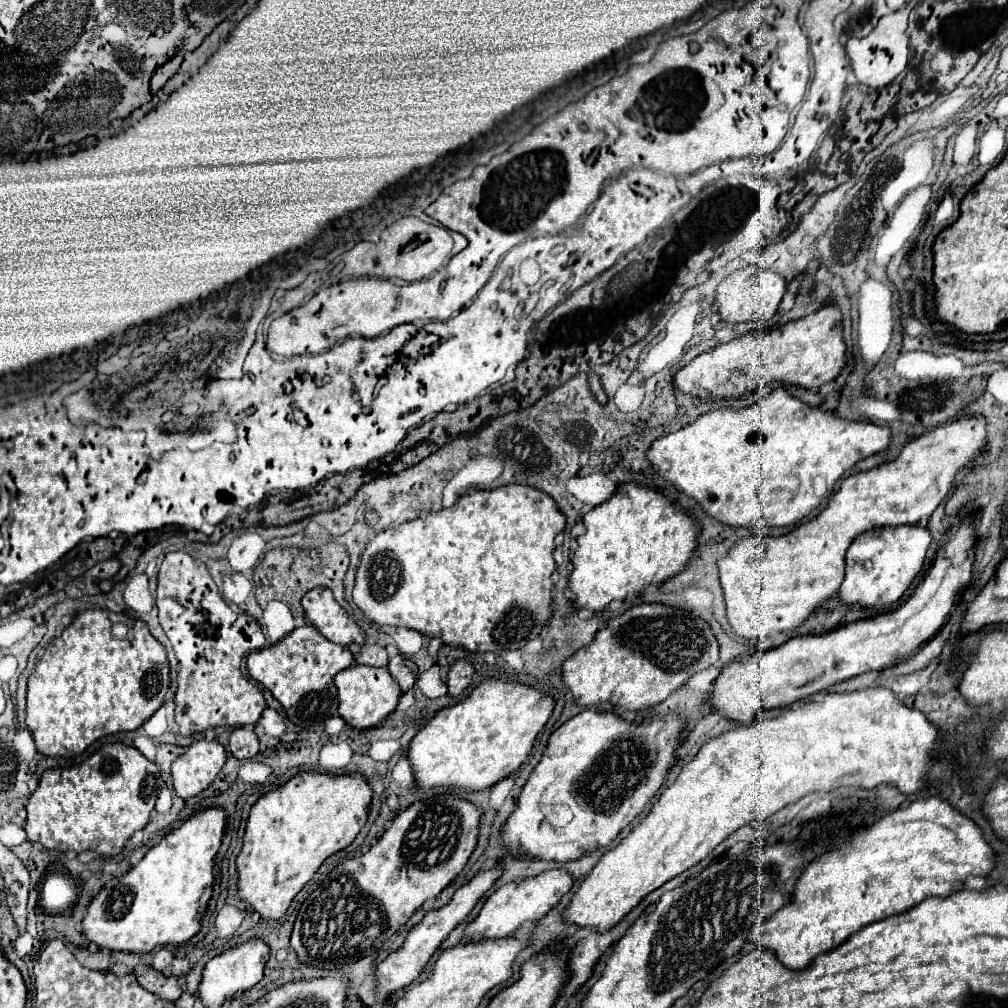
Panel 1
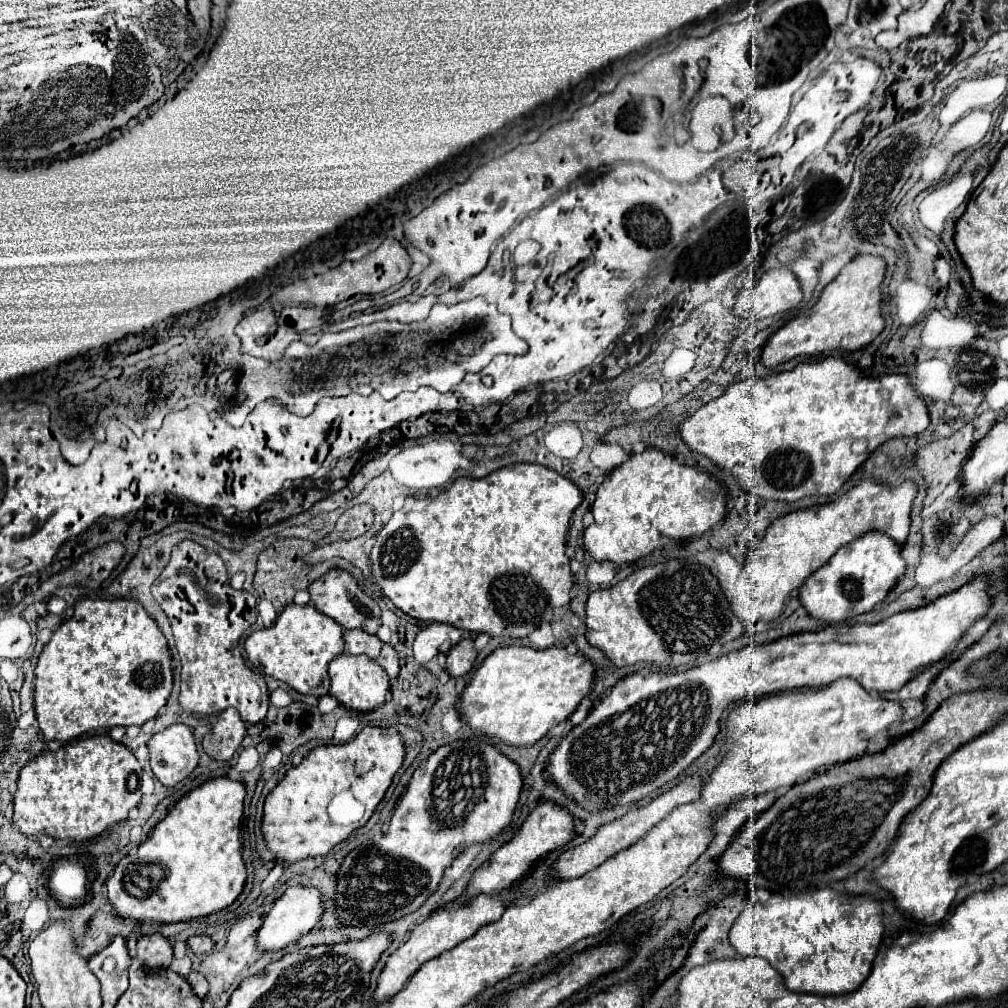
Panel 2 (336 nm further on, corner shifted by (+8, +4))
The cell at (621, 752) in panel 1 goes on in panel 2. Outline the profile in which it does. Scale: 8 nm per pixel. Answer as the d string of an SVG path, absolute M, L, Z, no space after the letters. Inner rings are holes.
M977 575L949 595L943 595L919 609L897 613L875 625L853 625L837 631L827 627L819 633L799 633L765 645L749 645L741 651L727 653L711 663L677 675L661 675L645 667L621 679L611 689L611 693L593 707L587 719L581 725L573 727L571 733L553 749L549 761L545 763L547 779L553 781L579 807L587 807L591 813L601 813L617 805L637 803L665 783L679 777L701 753L713 745L713 739L719 731L719 717L731 703L749 695L761 697L795 687L823 687L825 683L833 683L841 677L859 681L869 693L899 691L927 667L951 655L967 629L981 621L991 607L993 599L989 595L989 579L985 575Z

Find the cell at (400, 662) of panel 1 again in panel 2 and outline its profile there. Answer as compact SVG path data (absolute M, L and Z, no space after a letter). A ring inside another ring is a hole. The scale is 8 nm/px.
M383 645L381 655L377 657L377 663L383 667L383 671L391 679L395 679L399 675L399 657L397 657L397 651L391 645Z

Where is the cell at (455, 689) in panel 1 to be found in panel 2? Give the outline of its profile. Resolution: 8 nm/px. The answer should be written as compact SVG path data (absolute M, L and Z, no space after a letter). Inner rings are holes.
M461 639L449 653L447 653L447 673L453 679L467 675L473 669L477 651L473 649L473 639Z

